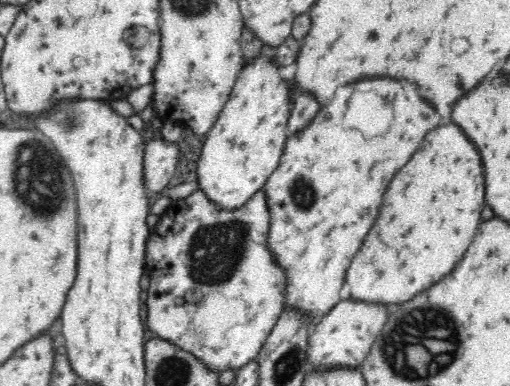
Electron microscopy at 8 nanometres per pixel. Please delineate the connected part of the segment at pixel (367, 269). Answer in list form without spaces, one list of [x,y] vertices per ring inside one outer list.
[[[455,124],[439,126],[437,130],[429,132],[409,164],[405,164],[405,168],[401,168],[401,172],[397,172],[397,176],[391,180],[379,218],[346,270],[349,299],[393,307],[412,300],[415,294],[437,284],[443,274],[449,274],[457,266],[471,244],[481,224],[481,212],[485,206],[483,194],[483,163],[476,145],[471,144]]]

